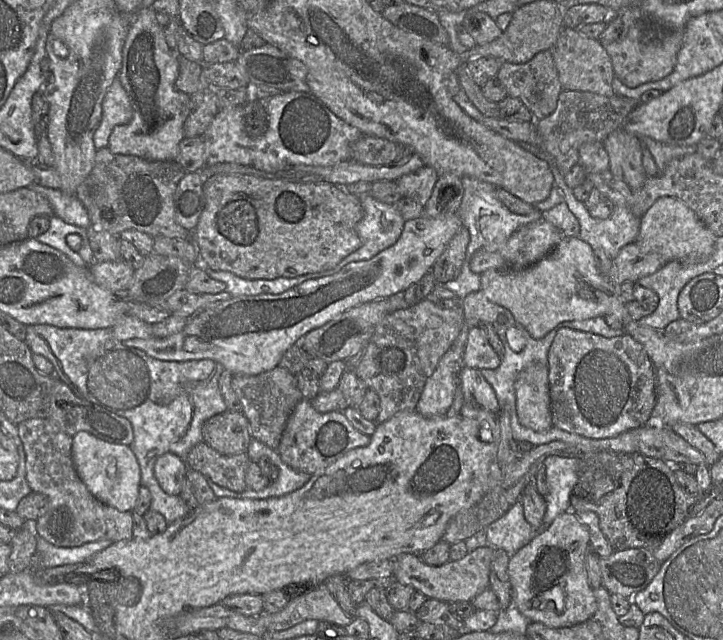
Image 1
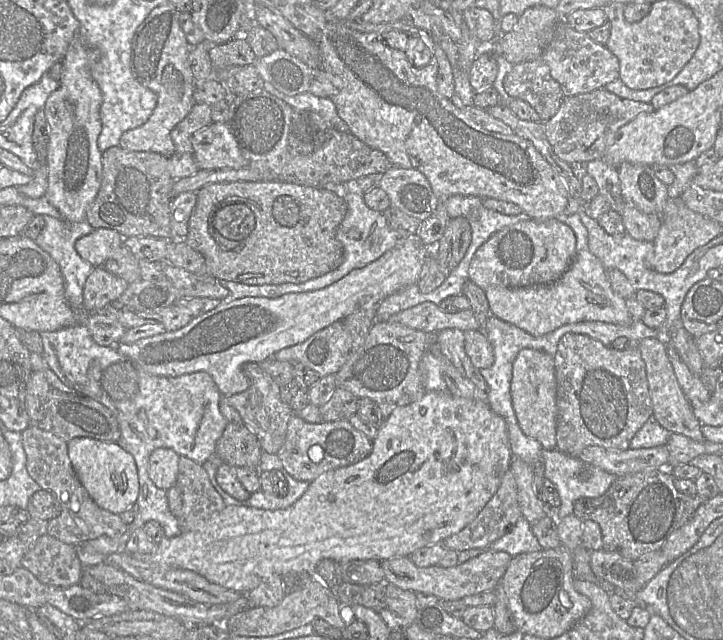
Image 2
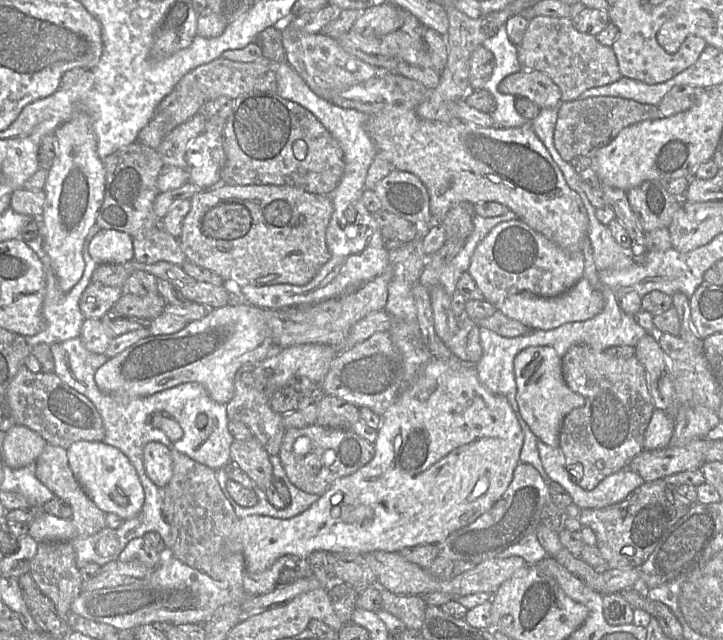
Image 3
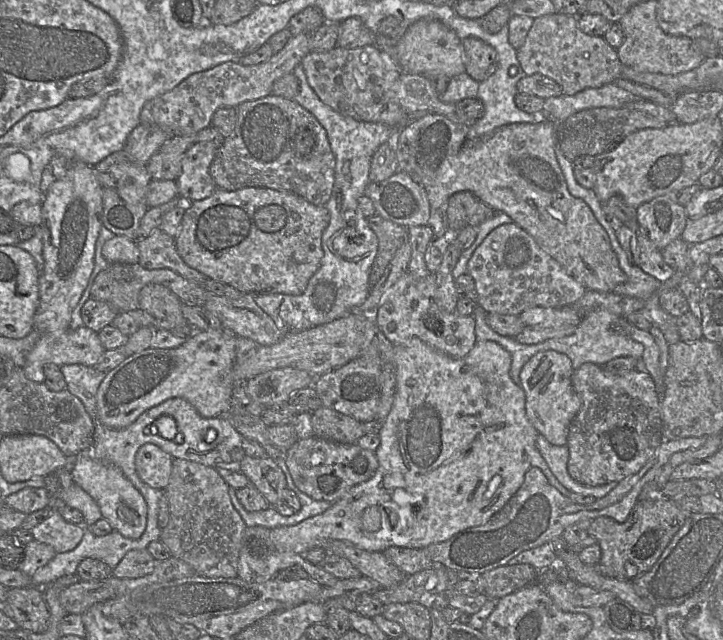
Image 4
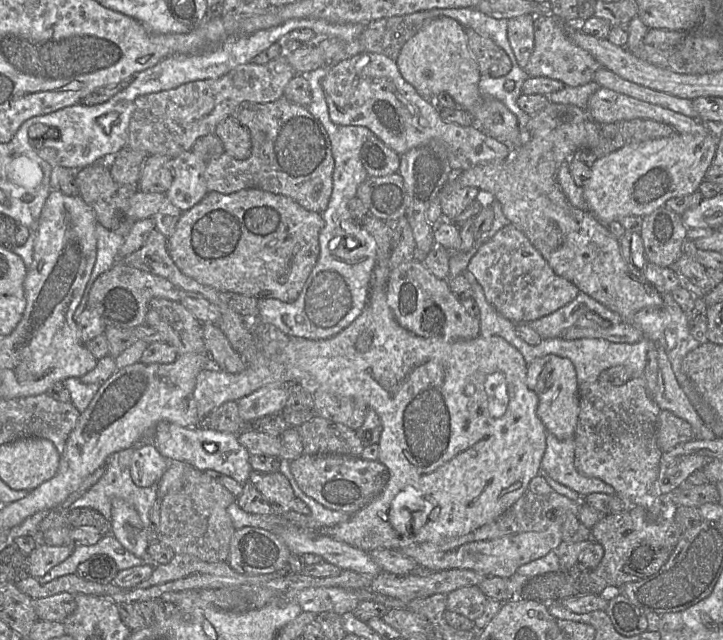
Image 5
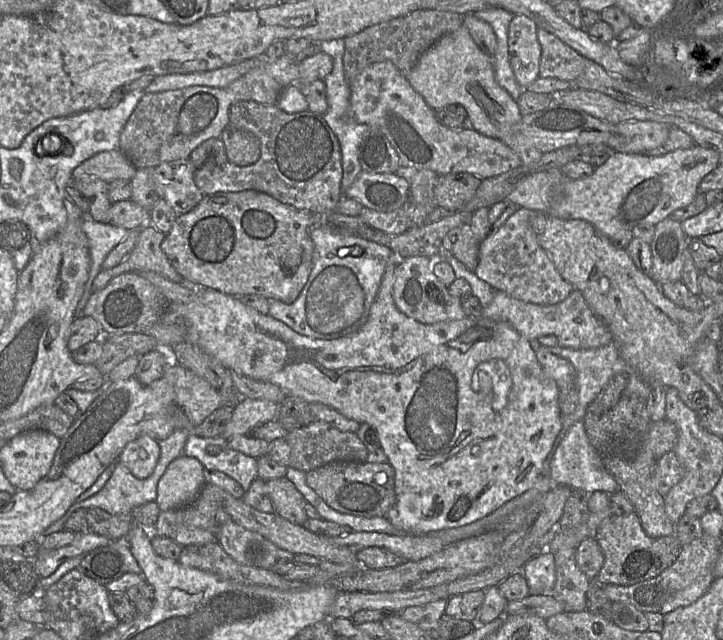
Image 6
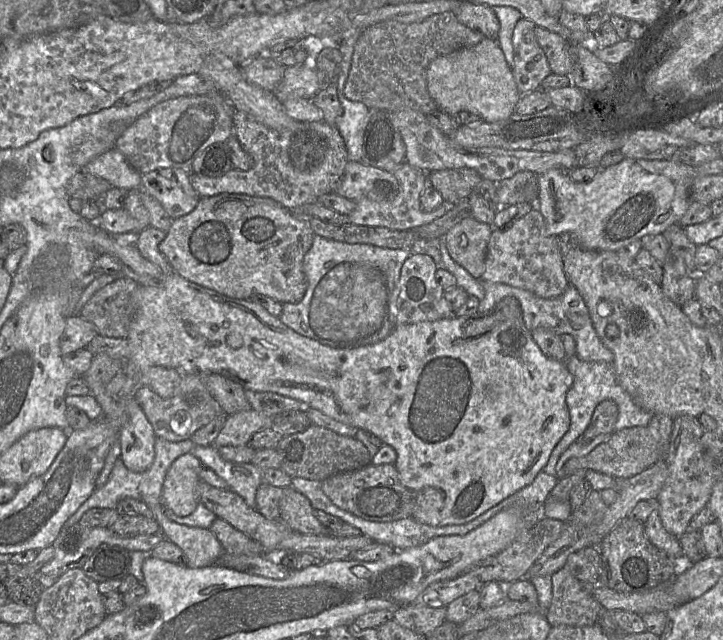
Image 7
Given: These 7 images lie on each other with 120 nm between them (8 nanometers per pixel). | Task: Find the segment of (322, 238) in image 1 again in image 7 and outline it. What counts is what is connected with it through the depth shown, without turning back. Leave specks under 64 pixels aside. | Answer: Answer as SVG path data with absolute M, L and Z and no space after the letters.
M222 193L201 197L192 212L174 219L159 250L175 273L228 298L250 300L252 296L263 295L279 303L297 304L307 289L303 259L314 235L308 223L270 198Z

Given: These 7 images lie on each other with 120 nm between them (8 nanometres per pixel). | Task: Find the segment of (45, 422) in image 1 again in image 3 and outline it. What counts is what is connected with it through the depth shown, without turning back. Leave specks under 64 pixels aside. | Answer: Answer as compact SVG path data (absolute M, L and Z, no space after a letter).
M48 444L35 462L35 475L37 479L49 488L53 494L61 500L68 502L72 508L71 521L76 529L75 537L87 537L94 535L106 528L106 513L101 511L87 495L85 490L79 484L69 466L67 450Z

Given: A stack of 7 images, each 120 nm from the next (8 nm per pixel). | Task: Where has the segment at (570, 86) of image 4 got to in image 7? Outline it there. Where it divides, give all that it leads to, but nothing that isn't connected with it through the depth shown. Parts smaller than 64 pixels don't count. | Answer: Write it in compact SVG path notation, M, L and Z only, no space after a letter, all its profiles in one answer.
M536 26L535 35L549 63L551 72L557 75L570 75L574 63L572 43L545 28Z

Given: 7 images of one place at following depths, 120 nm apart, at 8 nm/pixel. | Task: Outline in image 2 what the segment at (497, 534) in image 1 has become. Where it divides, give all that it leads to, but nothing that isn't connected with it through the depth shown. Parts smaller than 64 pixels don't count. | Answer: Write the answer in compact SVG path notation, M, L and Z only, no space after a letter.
M522 516L510 532L492 543L486 550L503 551L515 557L524 553L538 552L542 547L532 531L532 525Z

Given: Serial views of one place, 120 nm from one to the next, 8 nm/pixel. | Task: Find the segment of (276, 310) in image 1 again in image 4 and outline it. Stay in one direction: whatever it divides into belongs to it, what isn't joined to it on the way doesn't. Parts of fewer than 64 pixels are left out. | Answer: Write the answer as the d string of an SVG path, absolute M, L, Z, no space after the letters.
M195 331L176 348L147 348L107 372L97 391L96 419L111 429L131 425L142 413L170 398L187 400L204 418L226 416L235 386L232 369L236 339L232 331Z

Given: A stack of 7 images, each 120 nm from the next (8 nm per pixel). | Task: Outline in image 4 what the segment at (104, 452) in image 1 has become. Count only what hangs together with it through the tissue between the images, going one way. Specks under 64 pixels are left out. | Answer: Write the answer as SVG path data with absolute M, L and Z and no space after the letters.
M79 453L71 460L74 483L86 491L98 504L102 517L114 531L129 539L139 539L146 528L147 504L142 494L125 477L121 469L111 463L91 458L89 453Z

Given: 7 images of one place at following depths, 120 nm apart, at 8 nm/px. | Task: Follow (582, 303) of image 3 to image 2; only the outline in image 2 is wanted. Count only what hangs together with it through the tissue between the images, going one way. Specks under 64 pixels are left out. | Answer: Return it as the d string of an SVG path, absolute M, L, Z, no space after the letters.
M586 250L577 253L568 269L554 282L518 288L490 286L484 292L491 314L535 337L548 334L562 325L583 321L629 325L633 318L626 301L612 289L606 270L601 261Z

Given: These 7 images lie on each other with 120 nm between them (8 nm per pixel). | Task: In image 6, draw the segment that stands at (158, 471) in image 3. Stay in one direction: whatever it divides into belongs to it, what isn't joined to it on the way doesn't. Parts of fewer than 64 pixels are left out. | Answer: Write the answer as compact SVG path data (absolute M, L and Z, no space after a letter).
M142 435L126 444L119 460L137 479L148 478L155 470L160 458L159 441Z

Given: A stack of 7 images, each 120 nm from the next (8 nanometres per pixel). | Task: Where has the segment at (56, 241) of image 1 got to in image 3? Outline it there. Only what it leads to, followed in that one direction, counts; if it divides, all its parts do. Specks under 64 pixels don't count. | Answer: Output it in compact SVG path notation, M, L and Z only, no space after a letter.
M39 220L38 236L32 241L26 241L27 245L40 258L46 275L46 293L42 304L42 315L45 322L45 328L34 336L24 336L30 348L39 343L51 345L53 343L63 342L72 338L80 337L81 329L86 318L81 312L79 302L83 292L91 283L93 273L97 266L96 262L92 259L88 252L88 245L92 238L98 233L98 229L99 225L94 224L87 234L83 248L83 258L85 261L84 272L79 282L68 293L64 293L61 290L57 276L53 270L51 260L45 250L46 227L44 226L43 222L41 222L41 220Z

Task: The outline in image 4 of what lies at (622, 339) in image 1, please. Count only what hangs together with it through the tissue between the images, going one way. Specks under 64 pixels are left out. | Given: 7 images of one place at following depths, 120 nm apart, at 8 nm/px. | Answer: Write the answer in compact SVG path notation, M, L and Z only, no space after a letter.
M586 362L573 370L571 381L581 399L581 408L570 424L566 444L569 448L567 469L570 476L585 486L602 486L612 481L619 483L637 473L664 441L661 398L650 374L642 367L624 374L612 373L604 366Z

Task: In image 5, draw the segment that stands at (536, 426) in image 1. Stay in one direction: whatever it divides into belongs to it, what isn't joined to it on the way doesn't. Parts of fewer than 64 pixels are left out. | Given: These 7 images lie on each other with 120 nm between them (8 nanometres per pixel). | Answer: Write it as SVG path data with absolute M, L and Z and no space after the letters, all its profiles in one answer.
M553 354L537 358L528 365L527 386L538 396L537 415L547 431L559 440L573 437L579 415L578 382L573 363Z

